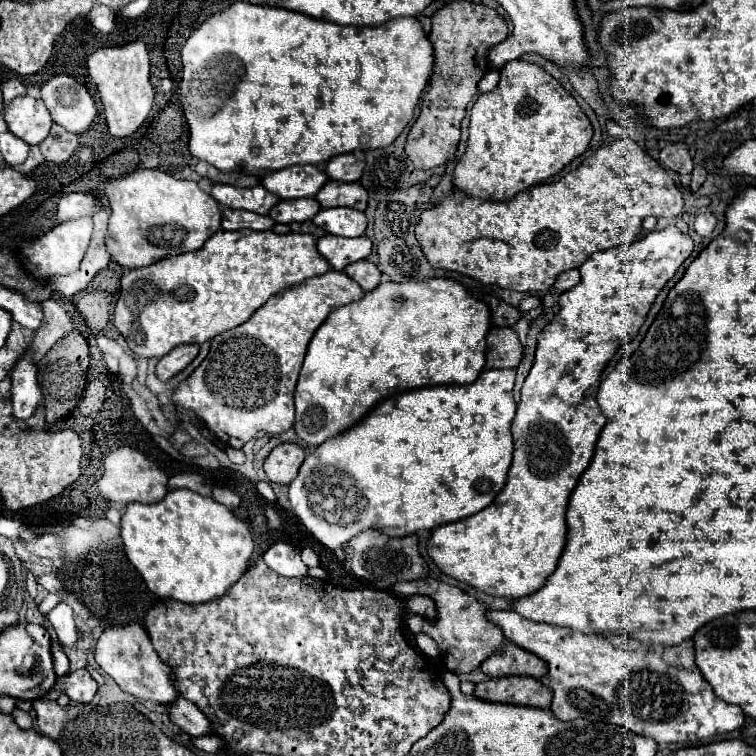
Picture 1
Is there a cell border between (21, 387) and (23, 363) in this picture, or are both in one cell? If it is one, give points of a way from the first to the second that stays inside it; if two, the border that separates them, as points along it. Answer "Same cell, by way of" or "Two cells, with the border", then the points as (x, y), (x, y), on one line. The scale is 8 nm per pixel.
Same cell, by way of (30, 373)

